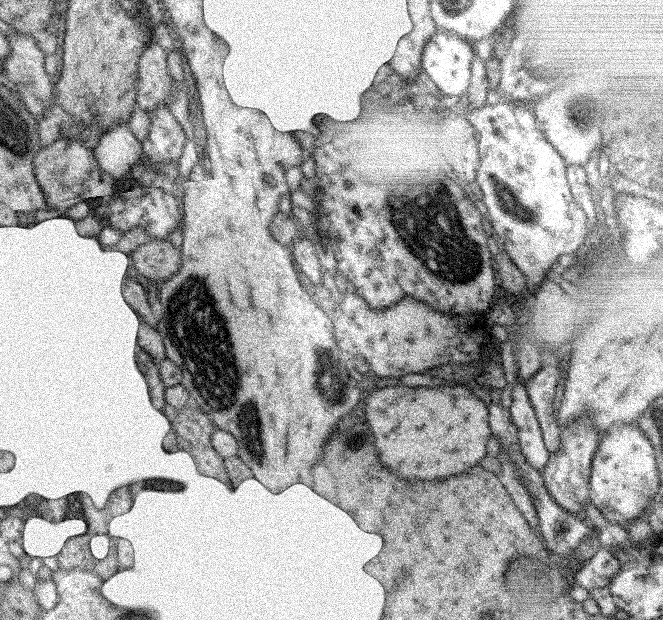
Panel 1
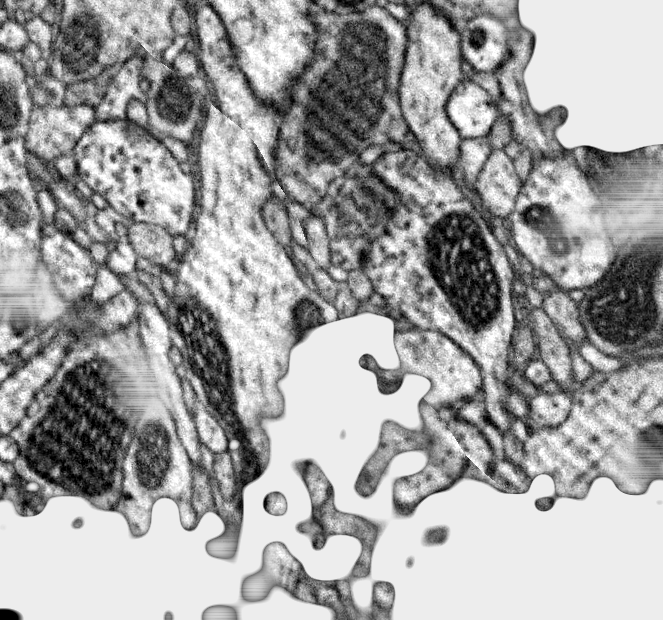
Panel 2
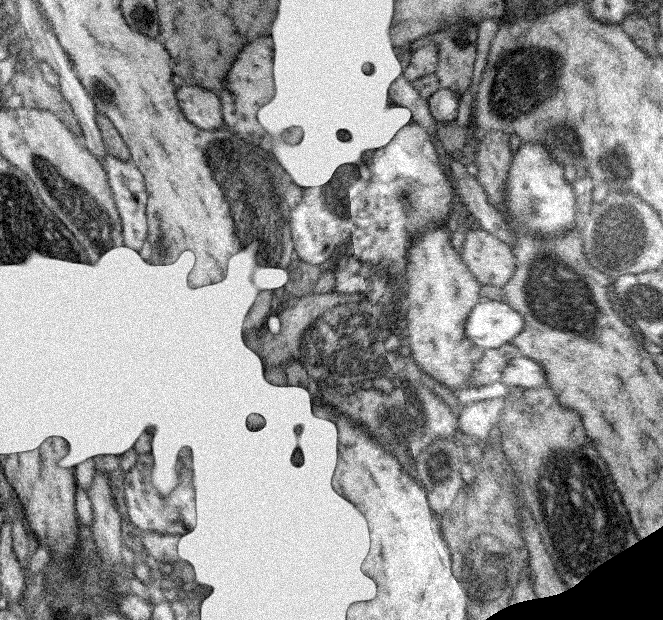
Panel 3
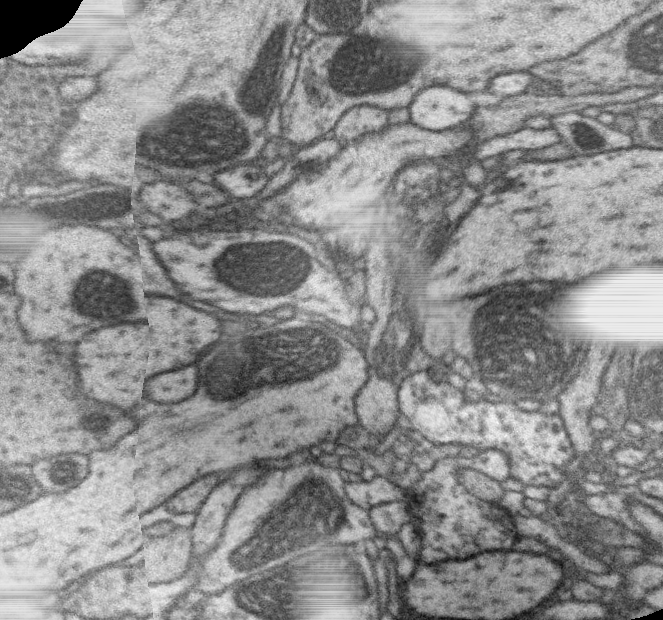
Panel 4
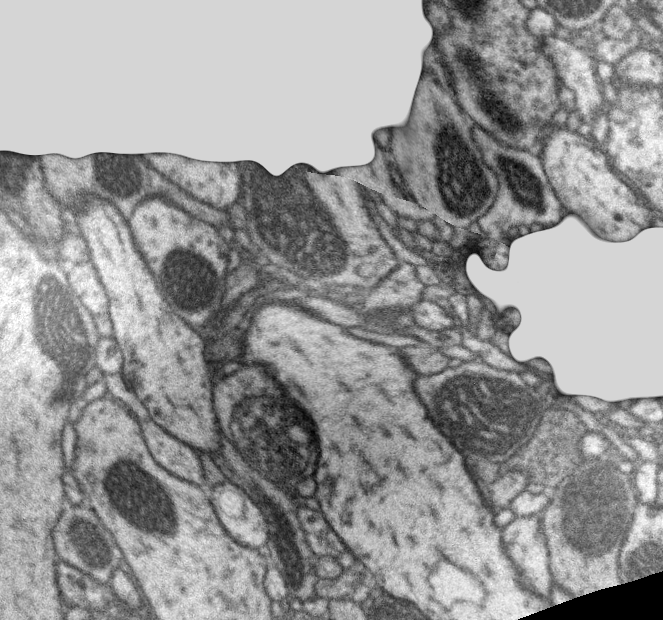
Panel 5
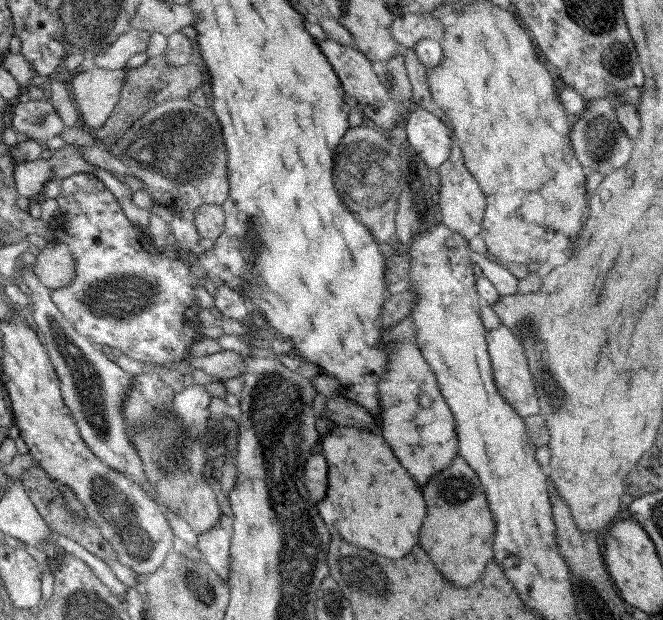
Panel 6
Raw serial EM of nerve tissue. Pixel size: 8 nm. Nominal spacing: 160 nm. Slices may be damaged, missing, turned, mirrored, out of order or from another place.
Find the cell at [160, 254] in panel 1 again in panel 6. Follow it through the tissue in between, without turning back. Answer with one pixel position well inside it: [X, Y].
[55, 267]

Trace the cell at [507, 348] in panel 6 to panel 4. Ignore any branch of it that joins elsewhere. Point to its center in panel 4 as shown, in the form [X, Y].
[165, 199]

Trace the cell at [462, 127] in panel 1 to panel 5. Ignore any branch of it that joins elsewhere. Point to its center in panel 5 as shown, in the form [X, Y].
[173, 454]

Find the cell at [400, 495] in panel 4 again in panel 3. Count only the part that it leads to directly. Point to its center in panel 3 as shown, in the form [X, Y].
[129, 190]

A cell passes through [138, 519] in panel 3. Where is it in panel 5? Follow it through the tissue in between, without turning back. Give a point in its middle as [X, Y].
[433, 317]

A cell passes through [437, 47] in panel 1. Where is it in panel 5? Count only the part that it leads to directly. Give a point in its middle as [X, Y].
[242, 518]

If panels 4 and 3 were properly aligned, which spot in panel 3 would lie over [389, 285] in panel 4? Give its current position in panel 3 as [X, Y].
[309, 328]

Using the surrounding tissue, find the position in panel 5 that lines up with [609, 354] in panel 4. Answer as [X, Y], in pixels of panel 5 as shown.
[544, 458]

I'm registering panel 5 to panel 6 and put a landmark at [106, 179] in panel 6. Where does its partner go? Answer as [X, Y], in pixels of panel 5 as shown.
[546, 377]

